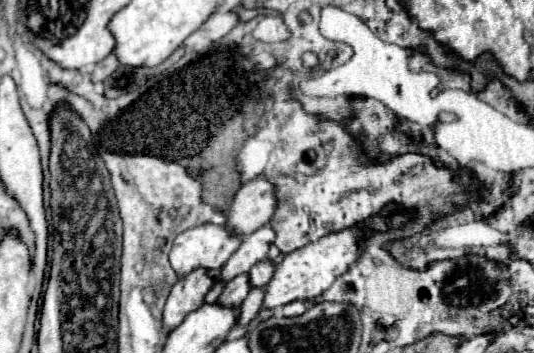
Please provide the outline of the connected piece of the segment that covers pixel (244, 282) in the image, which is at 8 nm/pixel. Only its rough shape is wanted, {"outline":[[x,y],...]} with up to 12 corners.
{"outline":[[249,276],[227,282],[217,302],[239,306],[251,290]]}

